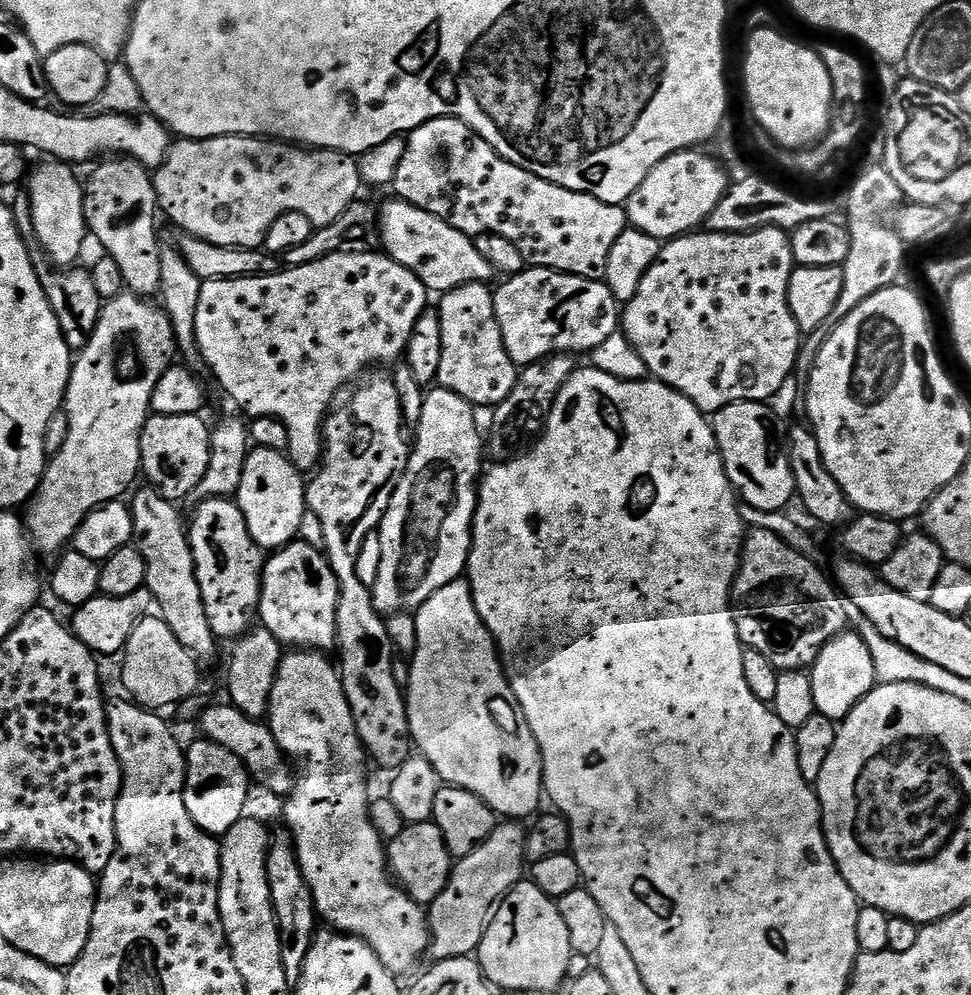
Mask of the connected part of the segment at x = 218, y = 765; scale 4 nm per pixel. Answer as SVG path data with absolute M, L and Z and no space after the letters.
M207 738L199 739L186 748L188 773L184 783L184 801L186 810L190 810L190 818L194 818L197 826L211 836L220 838L245 815L250 777L244 763L230 754L226 746L218 746Z

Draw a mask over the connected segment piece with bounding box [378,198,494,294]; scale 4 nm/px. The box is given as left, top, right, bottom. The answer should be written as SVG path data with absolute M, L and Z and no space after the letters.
M399 198L391 199L384 205L379 205L378 208L378 240L384 243L382 248L386 255L394 262L406 266L406 270L413 272L428 287L429 293L443 294L463 284L478 284L491 281L490 278L493 279L494 273L490 262L486 262L486 258L482 258L482 254L478 254L478 246L473 237L462 234L462 230L454 230L454 226L450 226L450 222L446 222L410 202Z

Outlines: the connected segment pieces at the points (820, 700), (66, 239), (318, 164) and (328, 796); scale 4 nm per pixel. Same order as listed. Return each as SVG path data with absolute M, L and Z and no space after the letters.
M845 630L834 637L818 654L810 669L814 686L814 706L817 713L831 720L842 722L876 687L873 659L864 637L853 630Z
M51 158L43 161L36 169L31 169L27 177L26 193L33 207L34 230L36 243L49 256L51 263L58 269L67 269L75 265L84 248L84 235L89 235L90 229L84 217L84 189L82 180L75 176L73 165Z
M219 136L209 140L177 139L168 149L168 156L164 163L155 169L152 176L152 185L156 188L156 203L159 211L163 215L165 212L181 228L179 230L181 233L223 248L260 248L270 230L270 226L274 226L274 222L278 222L278 218L282 218L282 214L290 214L291 212L306 214L306 218L310 218L313 229L330 226L330 222L337 220L351 204L357 203L359 196L356 195L359 194L360 188L362 189L358 163L345 152L330 152L326 148L313 150L307 146L297 146L291 142L277 142L275 139L259 136Z
M292 650L289 651L282 659L280 659L280 669L276 675L274 682L274 690L270 694L270 702L268 703L268 715L266 723L272 729L274 738L278 742L278 746L288 757L289 761L294 765L298 775L295 777L291 792L288 793L284 804L284 816L288 819L287 827L292 833L292 838L296 842L296 853L298 854L298 862L302 866L302 874L306 878L306 882L310 886L310 894L316 903L316 915L321 921L324 920L329 929L343 932L350 936L357 936L359 940L364 940L374 950L374 954L378 954L378 958L382 962L382 966L386 966L386 970L390 970L393 976L404 978L407 972L412 972L420 964L420 959L426 956L426 949L430 944L430 933L428 931L428 914L417 900L411 900L408 893L396 883L389 867L388 853L386 851L385 841L380 839L380 831L374 826L372 821L372 809L370 807L370 795L368 796L368 788L364 785L364 760L366 764L366 753L363 744L360 742L360 736L356 732L354 726L354 714L350 710L350 702L344 693L344 687L340 681L340 673L337 665L328 661L327 655L313 652L311 650Z

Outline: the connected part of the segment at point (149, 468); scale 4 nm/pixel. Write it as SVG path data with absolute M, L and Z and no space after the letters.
M178 414L177 416L149 415L142 430L142 454L140 462L143 475L148 475L147 483L160 492L167 500L179 501L179 496L191 497L198 482L210 466L210 446L212 433L210 424L203 415Z

